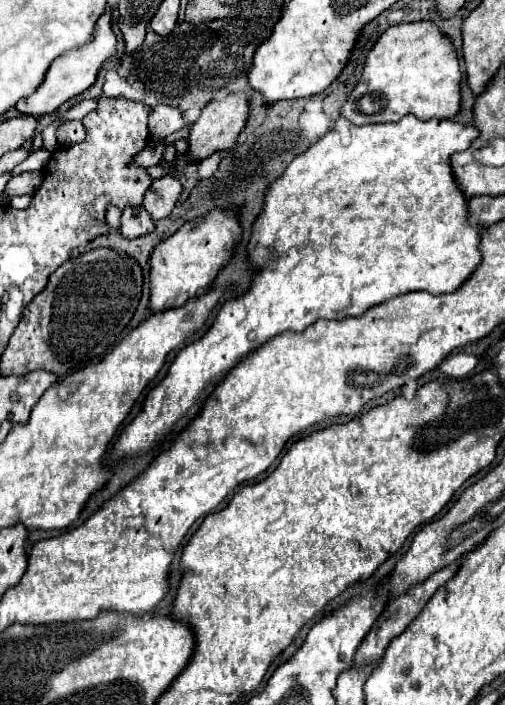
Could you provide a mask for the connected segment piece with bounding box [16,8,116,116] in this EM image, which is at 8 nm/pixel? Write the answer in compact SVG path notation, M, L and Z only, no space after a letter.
M106 8L106 12L100 16L100 20L96 22L96 32L90 44L86 44L84 48L76 50L76 52L68 52L64 56L60 56L58 60L52 62L44 82L40 84L40 88L26 100L20 100L16 104L16 108L22 114L32 114L32 116L42 116L42 114L50 114L56 112L62 104L66 104L68 100L80 96L82 92L86 92L90 86L94 86L98 72L102 70L104 62L108 58L116 56L116 36L112 32L112 8Z

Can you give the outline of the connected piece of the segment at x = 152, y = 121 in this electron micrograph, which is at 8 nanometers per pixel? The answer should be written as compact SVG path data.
M156 104L156 106L150 106L148 128L150 128L152 134L158 134L158 140L162 140L168 134L184 128L184 120L182 120L182 114L176 108Z

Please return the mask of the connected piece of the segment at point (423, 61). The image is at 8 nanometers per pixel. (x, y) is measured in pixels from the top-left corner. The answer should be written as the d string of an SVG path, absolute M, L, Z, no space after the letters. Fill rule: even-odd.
M412 22L412 24L394 24L380 34L380 38L366 56L358 84L342 104L340 116L346 118L350 124L360 126L360 124L398 122L402 116L410 112L416 114L416 118L420 120L454 118L458 110L460 110L460 66L450 42L438 32L438 28L432 22ZM366 96L368 96L368 110L362 112L358 104Z

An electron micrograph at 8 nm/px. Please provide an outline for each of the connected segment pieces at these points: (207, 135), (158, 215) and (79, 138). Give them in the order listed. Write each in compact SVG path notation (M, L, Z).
M230 94L226 98L212 100L210 104L206 104L198 120L190 126L190 136L186 140L188 162L200 162L218 150L228 150L236 142L236 136L240 134L240 130L244 128L246 118L248 118L248 100L244 94Z
M162 176L158 180L152 180L152 186L148 188L148 194L144 194L144 202L142 202L142 208L150 210L150 216L154 220L162 220L166 218L178 196L180 196L180 182L172 176Z
M66 122L58 130L58 144L62 146L74 146L86 140L86 128L82 122Z

